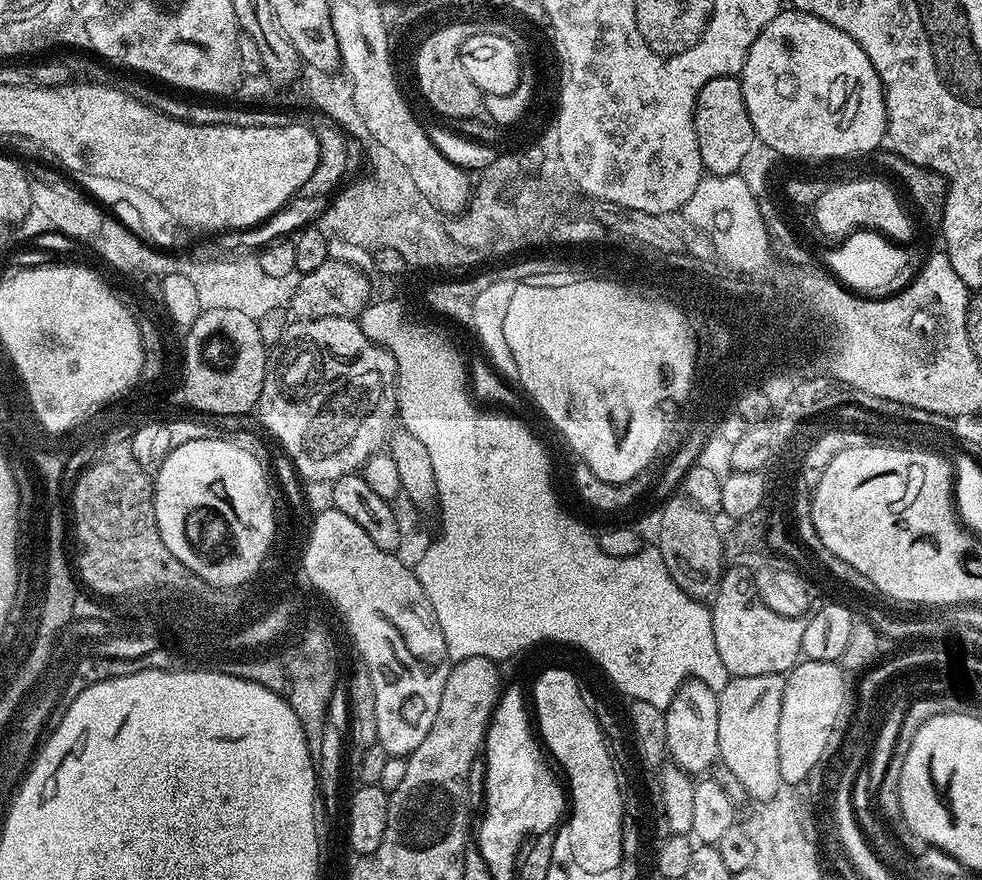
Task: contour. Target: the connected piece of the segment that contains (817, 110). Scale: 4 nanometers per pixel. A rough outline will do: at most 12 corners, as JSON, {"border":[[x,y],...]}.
{"border":[[780,11],[738,79],[789,161],[870,148],[884,87],[862,46]]}

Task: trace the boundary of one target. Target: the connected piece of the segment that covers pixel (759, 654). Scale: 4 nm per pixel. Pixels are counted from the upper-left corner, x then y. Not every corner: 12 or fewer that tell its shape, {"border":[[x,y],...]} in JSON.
{"border":[[750,572],[721,575],[710,604],[729,677],[780,676],[804,624],[764,608]]}

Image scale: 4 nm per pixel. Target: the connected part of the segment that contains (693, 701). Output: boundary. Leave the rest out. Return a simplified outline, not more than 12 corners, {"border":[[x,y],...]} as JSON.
{"border":[[688,678],[663,709],[667,753],[702,773],[719,757],[718,694]]}

